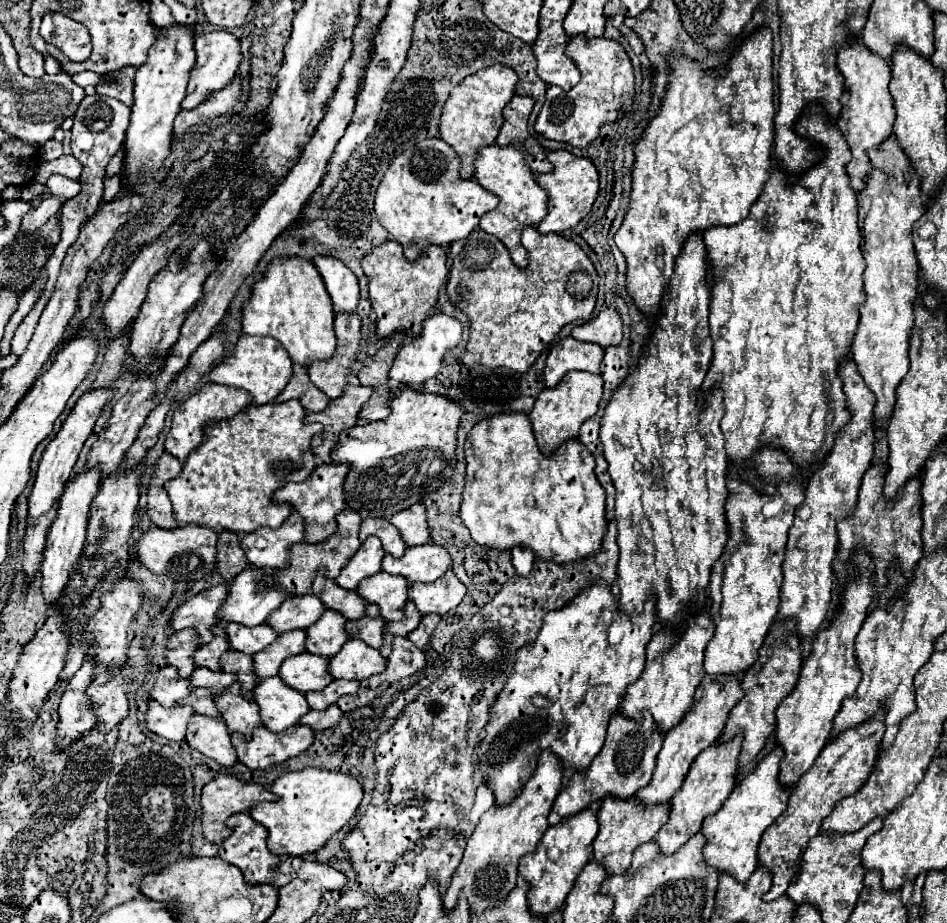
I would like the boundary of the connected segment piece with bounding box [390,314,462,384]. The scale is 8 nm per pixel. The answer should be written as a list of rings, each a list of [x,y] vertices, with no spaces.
[[[434,314],[428,320],[424,320],[422,334],[412,340],[410,344],[404,344],[400,352],[396,354],[396,360],[390,368],[390,378],[402,382],[402,384],[422,384],[428,378],[434,378],[440,372],[440,366],[444,362],[444,356],[448,350],[456,348],[462,340],[462,322],[446,316],[446,314]]]

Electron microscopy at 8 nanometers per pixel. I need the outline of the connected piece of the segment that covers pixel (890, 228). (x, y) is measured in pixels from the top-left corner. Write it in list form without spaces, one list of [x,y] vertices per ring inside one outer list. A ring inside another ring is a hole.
[[[890,136],[878,150],[868,150],[874,170],[868,176],[868,186],[858,198],[858,206],[868,208],[864,220],[862,254],[866,260],[864,270],[864,292],[866,300],[860,304],[860,326],[852,342],[852,360],[858,366],[866,386],[876,396],[874,426],[884,430],[890,422],[896,388],[902,376],[910,368],[908,348],[910,334],[914,328],[914,300],[918,286],[918,264],[912,242],[912,224],[922,214],[920,178],[912,170],[908,156],[898,146],[896,138]]]

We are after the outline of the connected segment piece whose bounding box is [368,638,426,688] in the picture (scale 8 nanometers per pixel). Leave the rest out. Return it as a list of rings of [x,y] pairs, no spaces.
[[[394,638],[394,650],[388,658],[388,666],[384,670],[384,674],[376,674],[372,678],[368,678],[368,686],[370,688],[378,688],[382,682],[396,682],[404,676],[410,676],[414,672],[418,672],[422,666],[422,658],[424,658],[424,668],[426,668],[426,656],[408,640],[408,638]]]

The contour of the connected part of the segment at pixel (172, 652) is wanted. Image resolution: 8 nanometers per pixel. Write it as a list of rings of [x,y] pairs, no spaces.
[[[186,628],[180,632],[174,632],[168,644],[168,664],[178,668],[178,676],[188,678],[196,670],[196,664],[192,662],[192,652],[200,648],[200,636],[194,628]]]

